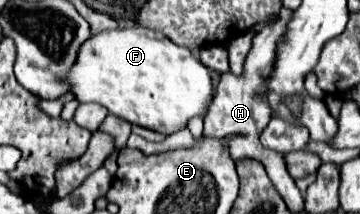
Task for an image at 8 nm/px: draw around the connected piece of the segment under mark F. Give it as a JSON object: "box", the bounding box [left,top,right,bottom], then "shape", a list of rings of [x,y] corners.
{"box":[64,27,212,133],"shape":[[[142,27],[102,31],[86,39],[76,55],[74,65],[64,75],[76,101],[98,103],[106,107],[112,115],[126,119],[128,123],[142,125],[160,133],[174,133],[186,127],[186,121],[194,115],[204,115],[206,105],[210,105],[212,79],[208,67],[204,67],[188,47],[172,43],[164,33],[156,33]]]}

